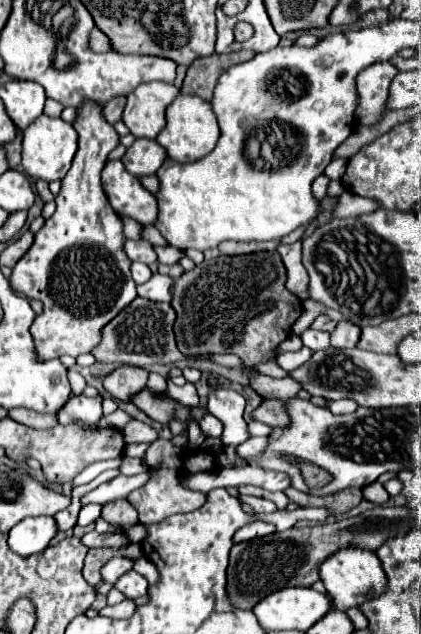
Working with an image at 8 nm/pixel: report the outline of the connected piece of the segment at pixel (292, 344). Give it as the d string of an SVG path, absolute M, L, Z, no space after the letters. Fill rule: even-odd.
M291 334L284 342L282 342L276 349L276 356L286 351L298 351L303 347L303 343L299 336Z

